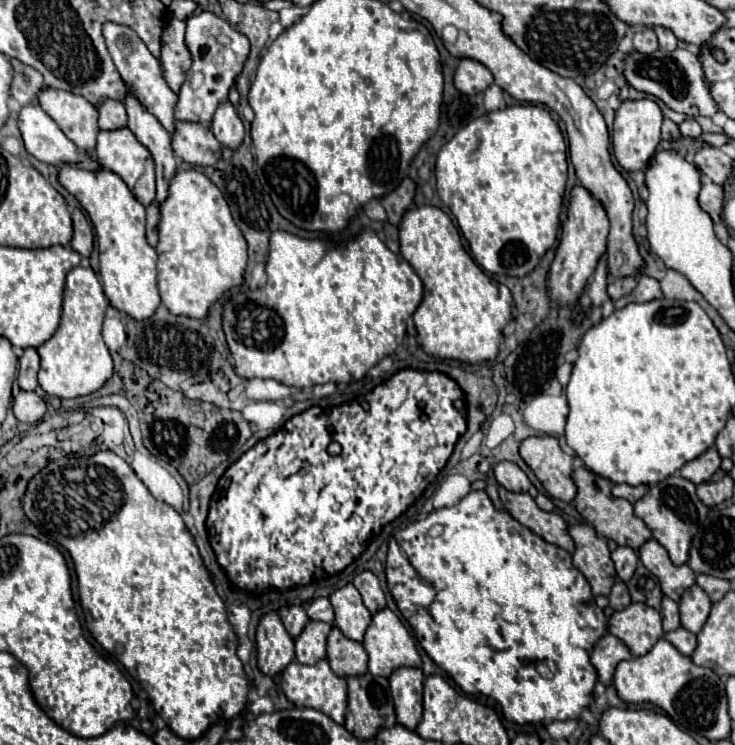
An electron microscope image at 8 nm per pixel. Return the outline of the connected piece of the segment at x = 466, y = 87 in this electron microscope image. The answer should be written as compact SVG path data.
M461 59L455 71L455 87L459 91L463 91L465 95L477 95L489 85L493 85L493 75L483 63L473 59Z

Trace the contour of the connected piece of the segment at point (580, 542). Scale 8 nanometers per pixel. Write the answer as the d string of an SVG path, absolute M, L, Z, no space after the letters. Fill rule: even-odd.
M589 523L569 527L569 535L575 541L573 563L587 577L593 595L609 595L617 575L609 557L607 539L599 537Z

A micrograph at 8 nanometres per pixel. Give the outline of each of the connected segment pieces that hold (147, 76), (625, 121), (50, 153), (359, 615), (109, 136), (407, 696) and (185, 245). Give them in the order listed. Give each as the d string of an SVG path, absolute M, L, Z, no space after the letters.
M103 23L103 37L107 41L107 49L113 57L113 63L121 75L121 79L125 83L131 85L131 89L135 91L137 99L147 107L149 113L153 113L159 123L169 131L173 133L173 107L175 107L175 93L169 89L169 85L165 83L163 79L163 73L161 73L161 63L159 59L147 49L147 45L139 39L139 35L127 27L127 25L119 25L119 23Z
M641 99L641 101L623 101L615 113L615 127L613 127L613 155L625 171L645 171L651 157L657 151L661 141L661 123L663 115L655 101Z
M27 103L19 111L19 131L25 141L25 149L35 159L59 167L61 163L75 163L83 169L97 169L97 163L69 141L57 123L37 105Z
M347 583L345 587L333 591L329 595L329 601L335 609L335 625L355 641L363 639L363 631L367 629L367 623L371 623L371 613L361 601L359 591L353 583Z
M121 127L121 129L111 129L111 131L99 131L97 135L97 159L99 163L103 163L103 167L111 169L113 173L117 173L133 191L133 195L143 203L143 205L151 205L155 199L155 163L151 159L151 153L147 151L147 147L143 147L135 135L131 133L129 127Z
M399 667L389 677L397 721L415 729L423 711L423 671L419 667Z
M177 169L169 181L169 193L159 203L159 261L157 261L157 283L161 303L175 315L191 315L201 319L207 309L231 287L243 283L243 271L247 267L247 243L239 227L231 217L231 209L223 199L221 191L195 169Z

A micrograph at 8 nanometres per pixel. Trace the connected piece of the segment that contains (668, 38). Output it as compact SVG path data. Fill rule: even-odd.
M655 27L655 33L657 33L657 37L659 37L661 49L673 51L673 49L677 47L677 37L673 35L673 31L669 31L669 29L665 29L665 27Z

